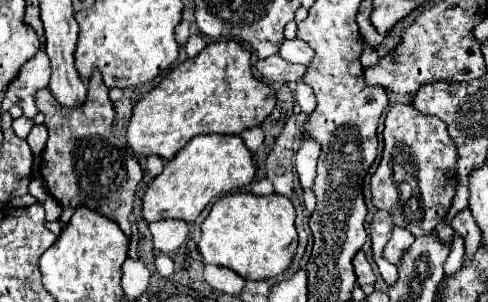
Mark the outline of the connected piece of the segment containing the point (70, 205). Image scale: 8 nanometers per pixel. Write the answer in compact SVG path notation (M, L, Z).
M95 72L89 78L87 100L83 106L79 106L79 110L65 110L59 106L47 88L37 90L35 104L39 112L45 114L45 126L49 130L49 140L41 156L41 176L49 194L63 208L59 222L67 224L77 206L87 206L101 212L109 220L115 220L123 234L131 238L129 214L133 210L135 190L143 178L143 170L111 132L115 110L101 74Z

